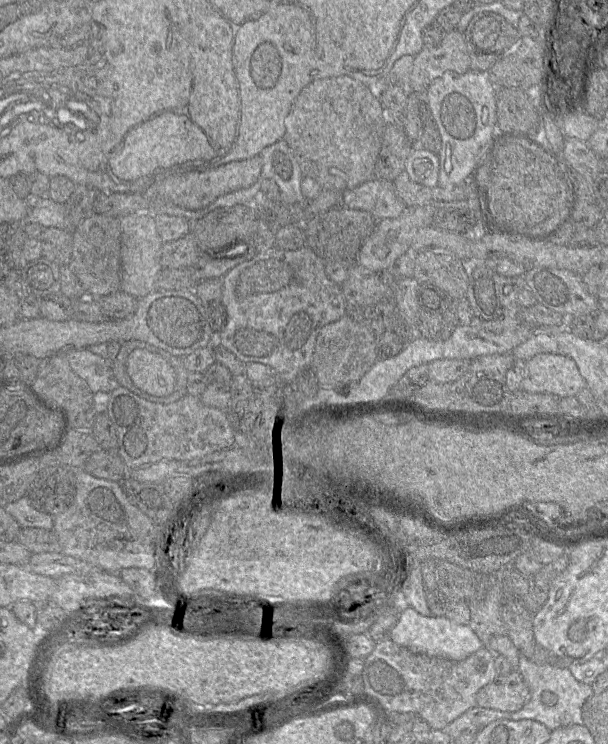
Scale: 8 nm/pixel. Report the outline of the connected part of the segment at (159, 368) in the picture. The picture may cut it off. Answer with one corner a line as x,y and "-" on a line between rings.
134,349
126,361
126,373
141,391
155,397
166,397
175,389
175,373
159,354

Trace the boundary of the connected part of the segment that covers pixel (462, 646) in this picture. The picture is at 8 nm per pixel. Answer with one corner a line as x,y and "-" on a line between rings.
406,608
402,611
397,624
390,632
390,639
412,652
454,661
463,660
484,647
469,624
457,624
446,616
423,616
413,608

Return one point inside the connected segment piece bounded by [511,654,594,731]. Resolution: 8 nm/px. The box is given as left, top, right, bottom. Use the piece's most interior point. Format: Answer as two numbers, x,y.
571,694

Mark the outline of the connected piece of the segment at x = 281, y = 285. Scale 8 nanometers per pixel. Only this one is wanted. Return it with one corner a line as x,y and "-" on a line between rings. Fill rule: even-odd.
308,246
298,250
274,248
265,253
257,253
222,278
222,305
226,321
216,335
216,345
221,345
245,365
259,363
271,368
280,384
289,384
297,375
310,367
316,337
327,324
346,315
346,300
341,285
332,282
325,273
325,261

